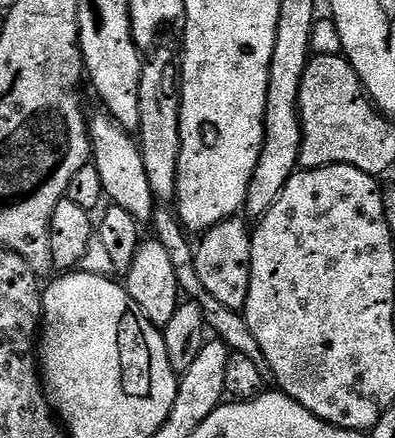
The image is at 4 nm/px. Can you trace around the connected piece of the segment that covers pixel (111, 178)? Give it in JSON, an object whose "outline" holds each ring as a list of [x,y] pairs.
{"outline":[[[106,113],[91,116],[88,125],[88,138],[92,141],[91,162],[102,177],[102,189],[105,196],[115,206],[126,209],[141,225],[151,224],[152,212],[158,201],[152,196],[150,180],[146,177],[146,165],[142,165],[142,153],[139,142],[123,127],[118,126]]]}

